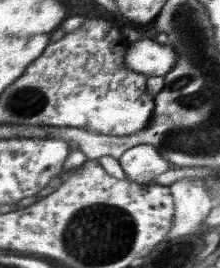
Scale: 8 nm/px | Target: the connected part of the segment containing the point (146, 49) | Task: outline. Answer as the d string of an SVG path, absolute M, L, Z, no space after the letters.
M149 38L134 42L125 52L125 65L149 76L164 76L177 62L176 48L168 42L159 44Z

